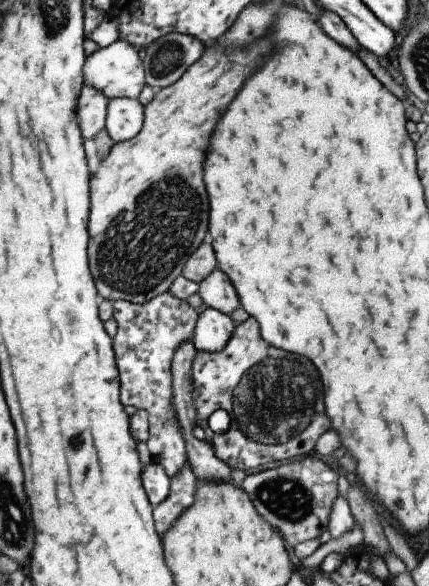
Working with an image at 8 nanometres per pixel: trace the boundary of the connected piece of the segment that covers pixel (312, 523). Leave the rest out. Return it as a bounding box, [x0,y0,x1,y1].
[242,456,338,547]

